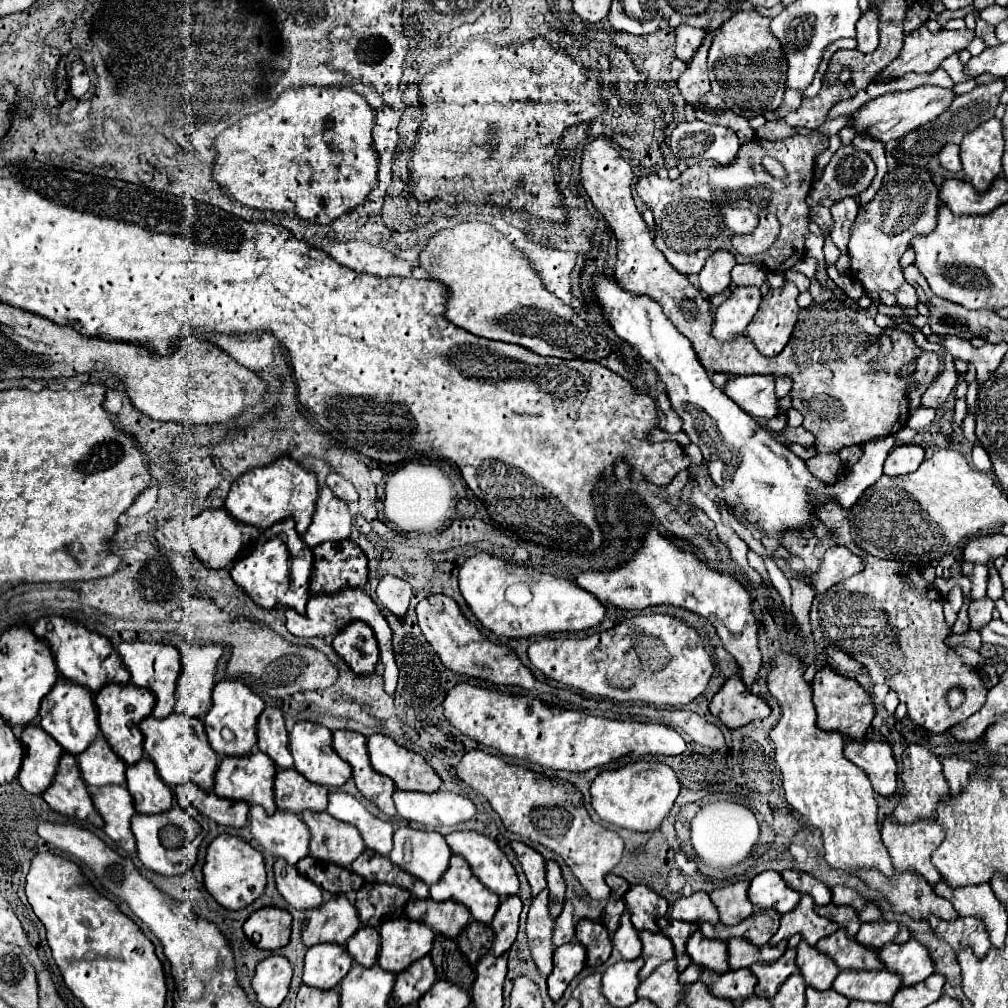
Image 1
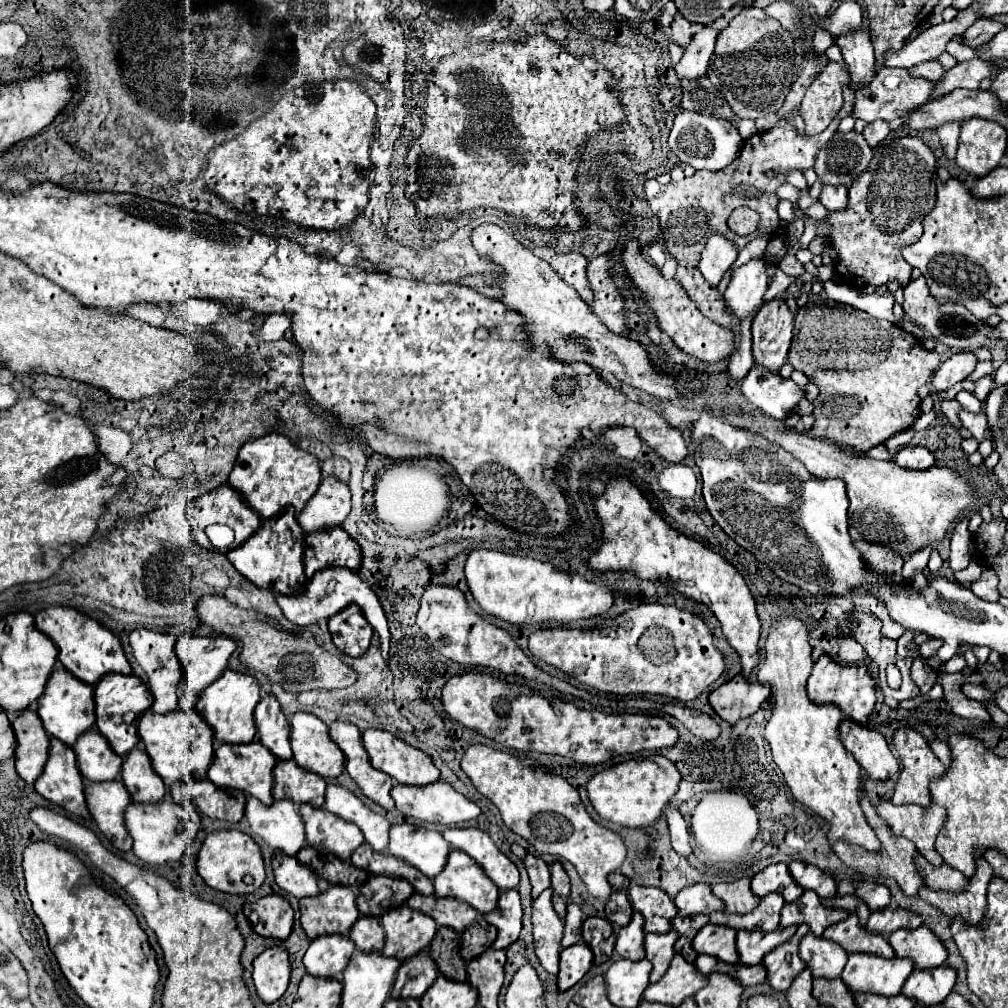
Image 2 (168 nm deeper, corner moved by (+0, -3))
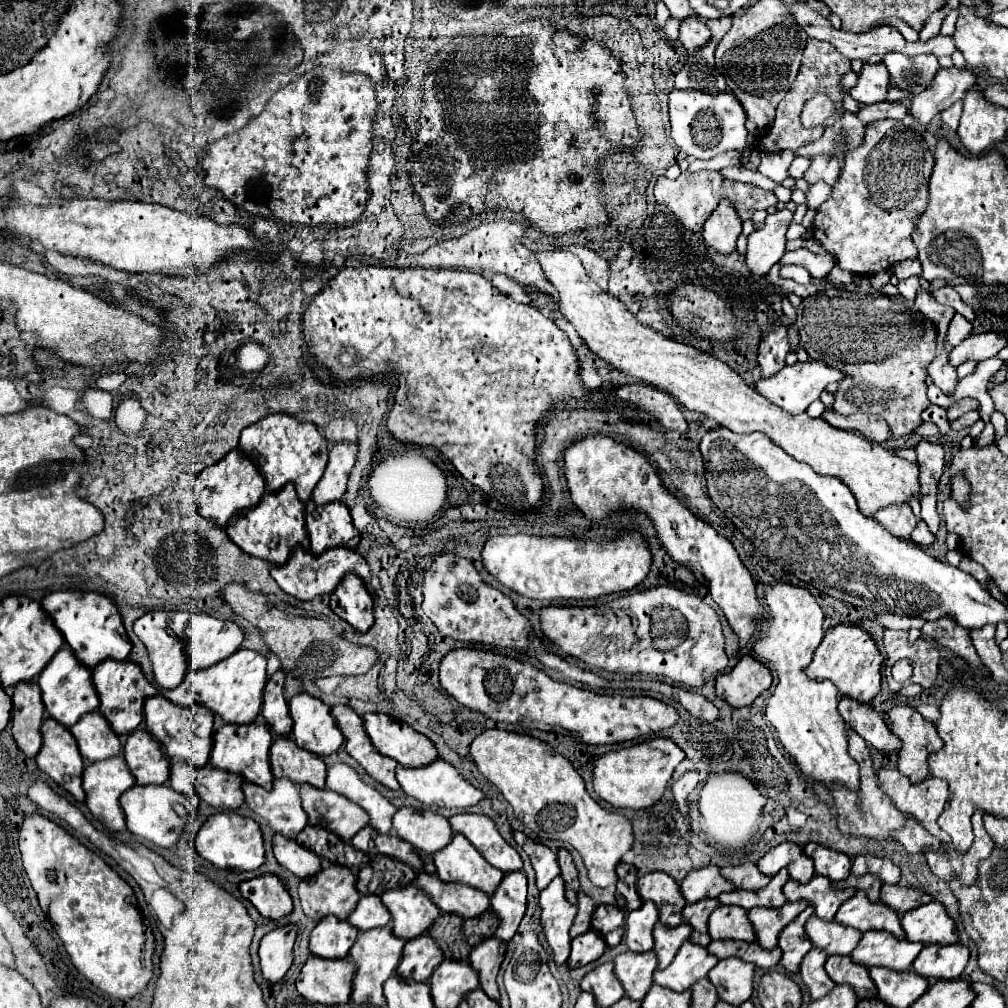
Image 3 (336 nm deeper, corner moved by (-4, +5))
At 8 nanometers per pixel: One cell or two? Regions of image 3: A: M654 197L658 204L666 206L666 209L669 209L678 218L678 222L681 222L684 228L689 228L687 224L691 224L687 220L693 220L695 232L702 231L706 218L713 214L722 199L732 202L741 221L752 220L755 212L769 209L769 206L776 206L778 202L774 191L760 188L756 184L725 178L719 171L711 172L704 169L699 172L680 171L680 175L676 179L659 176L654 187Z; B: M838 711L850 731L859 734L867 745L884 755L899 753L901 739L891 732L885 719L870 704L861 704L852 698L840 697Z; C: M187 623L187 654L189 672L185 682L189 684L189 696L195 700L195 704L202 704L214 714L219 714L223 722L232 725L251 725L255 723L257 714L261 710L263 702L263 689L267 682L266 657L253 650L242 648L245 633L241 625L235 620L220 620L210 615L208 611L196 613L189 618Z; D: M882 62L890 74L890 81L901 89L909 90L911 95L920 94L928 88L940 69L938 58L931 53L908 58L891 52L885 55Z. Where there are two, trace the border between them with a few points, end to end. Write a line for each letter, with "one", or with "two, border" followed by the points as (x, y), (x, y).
A: one
B: one
C: two, border (242, 648), (238, 648), (228, 657), (204, 669), (195, 670)
D: one

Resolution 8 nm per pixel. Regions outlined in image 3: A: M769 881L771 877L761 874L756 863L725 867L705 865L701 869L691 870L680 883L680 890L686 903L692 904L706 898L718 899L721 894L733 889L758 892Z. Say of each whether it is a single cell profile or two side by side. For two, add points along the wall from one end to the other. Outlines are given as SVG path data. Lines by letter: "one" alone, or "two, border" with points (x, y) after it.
A: two, border (720, 867), (720, 874), (735, 888)

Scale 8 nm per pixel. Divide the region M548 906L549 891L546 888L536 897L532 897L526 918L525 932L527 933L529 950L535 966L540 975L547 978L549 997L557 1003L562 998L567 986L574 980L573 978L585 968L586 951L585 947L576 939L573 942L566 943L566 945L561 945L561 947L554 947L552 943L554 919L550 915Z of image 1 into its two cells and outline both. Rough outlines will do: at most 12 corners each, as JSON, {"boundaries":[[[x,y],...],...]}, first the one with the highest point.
{"boundaries":[[[546,888],[532,897],[525,926],[540,975],[553,970],[554,919]],[[576,939],[556,947],[547,978],[557,1003],[586,966],[586,951]]]}

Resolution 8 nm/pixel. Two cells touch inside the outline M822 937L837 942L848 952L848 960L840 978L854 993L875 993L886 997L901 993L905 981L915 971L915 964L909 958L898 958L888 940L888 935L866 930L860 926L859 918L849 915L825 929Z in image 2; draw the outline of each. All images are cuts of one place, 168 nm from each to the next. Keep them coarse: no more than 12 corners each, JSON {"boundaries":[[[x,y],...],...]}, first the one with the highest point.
{"boundaries":[[[859,918],[825,929],[822,937],[848,954],[896,955],[888,935],[866,930]],[[848,954],[840,978],[854,993],[901,993],[909,958]]]}

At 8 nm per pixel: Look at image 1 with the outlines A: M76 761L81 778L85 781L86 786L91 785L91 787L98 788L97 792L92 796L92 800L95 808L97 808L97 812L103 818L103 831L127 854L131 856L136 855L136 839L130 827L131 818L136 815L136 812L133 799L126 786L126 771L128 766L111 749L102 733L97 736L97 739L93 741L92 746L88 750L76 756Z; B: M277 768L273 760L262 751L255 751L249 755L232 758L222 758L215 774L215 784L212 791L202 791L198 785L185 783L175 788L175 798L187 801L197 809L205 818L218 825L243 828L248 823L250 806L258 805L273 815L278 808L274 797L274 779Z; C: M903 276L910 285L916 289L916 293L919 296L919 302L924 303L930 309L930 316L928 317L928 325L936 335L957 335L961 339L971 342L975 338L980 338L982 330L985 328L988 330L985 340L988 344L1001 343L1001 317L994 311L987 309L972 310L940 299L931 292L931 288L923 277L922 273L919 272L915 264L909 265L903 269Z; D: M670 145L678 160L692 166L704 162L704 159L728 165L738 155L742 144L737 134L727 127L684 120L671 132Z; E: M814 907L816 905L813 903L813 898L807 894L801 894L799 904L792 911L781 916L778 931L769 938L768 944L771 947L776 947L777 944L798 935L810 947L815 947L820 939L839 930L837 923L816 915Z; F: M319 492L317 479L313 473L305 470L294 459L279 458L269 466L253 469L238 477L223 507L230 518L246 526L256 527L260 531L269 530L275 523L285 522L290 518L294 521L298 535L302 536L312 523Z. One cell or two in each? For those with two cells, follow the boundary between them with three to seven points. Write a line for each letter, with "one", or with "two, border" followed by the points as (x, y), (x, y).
A: two, border (125, 786), (122, 784), (105, 785), (98, 788)
B: two, border (212, 791), (223, 798), (247, 802), (250, 805)
C: one
D: one
E: one
F: one

